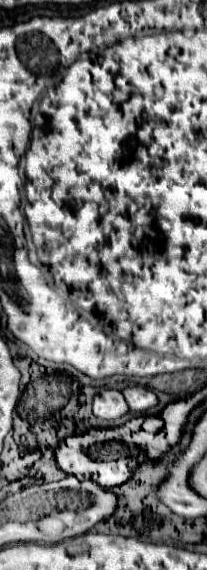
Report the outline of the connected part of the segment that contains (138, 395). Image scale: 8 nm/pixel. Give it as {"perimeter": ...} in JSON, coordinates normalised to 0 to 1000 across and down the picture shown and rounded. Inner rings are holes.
{"perimeter":[[[652,675],[652,679],[614,679],[594,682],[594,693],[623,707],[623,718],[662,728],[700,728],[700,721],[739,718],[768,711],[768,700],[758,693],[729,686],[729,682],[700,682],[681,675]]]}

